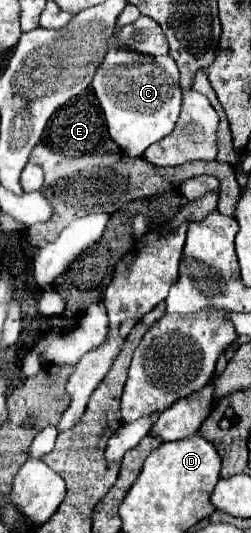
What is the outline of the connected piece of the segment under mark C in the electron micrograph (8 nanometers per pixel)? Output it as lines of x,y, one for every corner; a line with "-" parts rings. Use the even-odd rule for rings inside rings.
113,42
91,86
105,112
111,138
133,158
143,156
151,144
169,136
181,114
179,70
169,56
151,58
137,52
123,52
123,48

